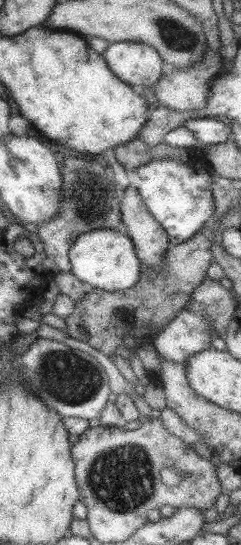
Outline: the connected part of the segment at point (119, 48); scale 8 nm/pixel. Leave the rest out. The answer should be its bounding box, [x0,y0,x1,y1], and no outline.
[102,43,165,86]

